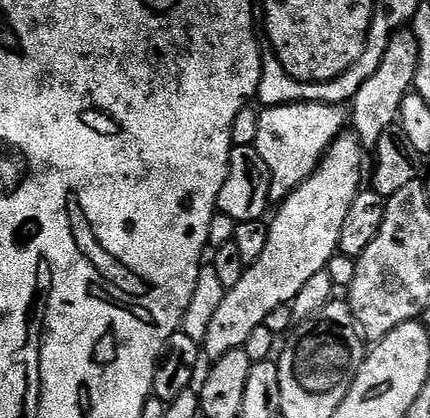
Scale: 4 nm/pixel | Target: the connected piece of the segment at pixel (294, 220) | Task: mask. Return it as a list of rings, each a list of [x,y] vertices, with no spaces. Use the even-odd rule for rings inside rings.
[[[342,132],[330,144],[313,175],[277,206],[278,214],[268,221],[268,243],[264,243],[260,259],[246,266],[236,287],[226,290],[223,302],[208,326],[205,356],[207,353],[210,359],[217,359],[228,355],[228,351],[243,348],[248,335],[264,325],[270,312],[293,303],[296,295],[300,295],[300,287],[304,287],[312,275],[325,270],[326,264],[338,252],[340,227],[344,227],[348,207],[352,207],[352,199],[356,199],[364,185],[362,152],[364,146],[358,134]]]

